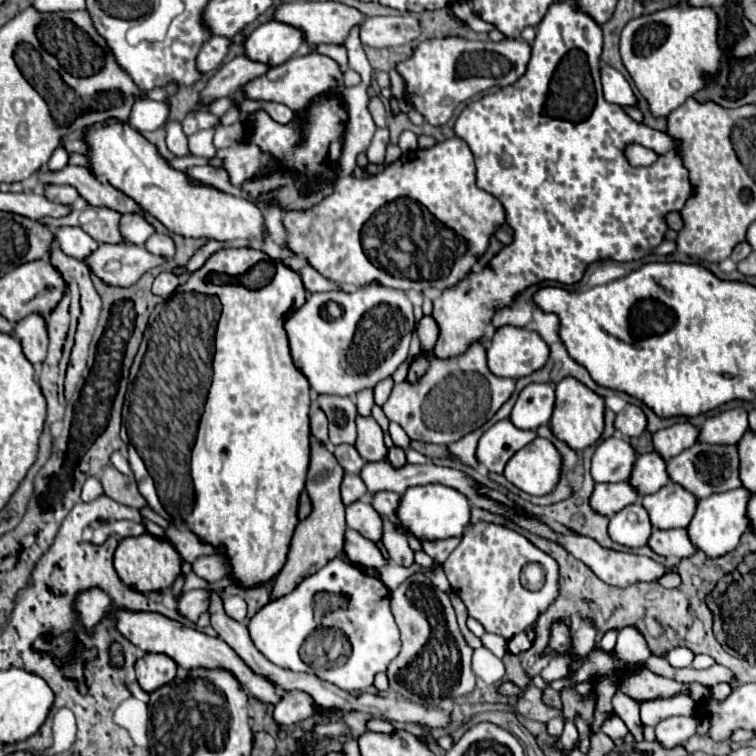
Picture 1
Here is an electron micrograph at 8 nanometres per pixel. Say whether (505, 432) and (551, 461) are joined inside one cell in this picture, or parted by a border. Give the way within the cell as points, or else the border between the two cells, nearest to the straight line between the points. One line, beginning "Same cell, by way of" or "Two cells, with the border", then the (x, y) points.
Two cells, with the border (503, 475), (510, 458), (518, 450), (524, 448), (526, 444), (530, 444), (532, 440), (535, 440), (537, 436)

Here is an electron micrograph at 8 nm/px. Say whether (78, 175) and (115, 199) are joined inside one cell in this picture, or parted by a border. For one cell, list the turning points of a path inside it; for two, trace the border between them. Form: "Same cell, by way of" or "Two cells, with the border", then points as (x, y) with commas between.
Same cell, by way of (97, 188)

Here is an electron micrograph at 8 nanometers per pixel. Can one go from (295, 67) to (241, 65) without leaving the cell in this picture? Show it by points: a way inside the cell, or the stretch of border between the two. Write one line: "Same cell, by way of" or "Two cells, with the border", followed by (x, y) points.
Two cells, with the border (240, 93), (244, 84), (254, 80), (254, 78), (258, 78), (258, 76), (263, 76), (271, 67)

